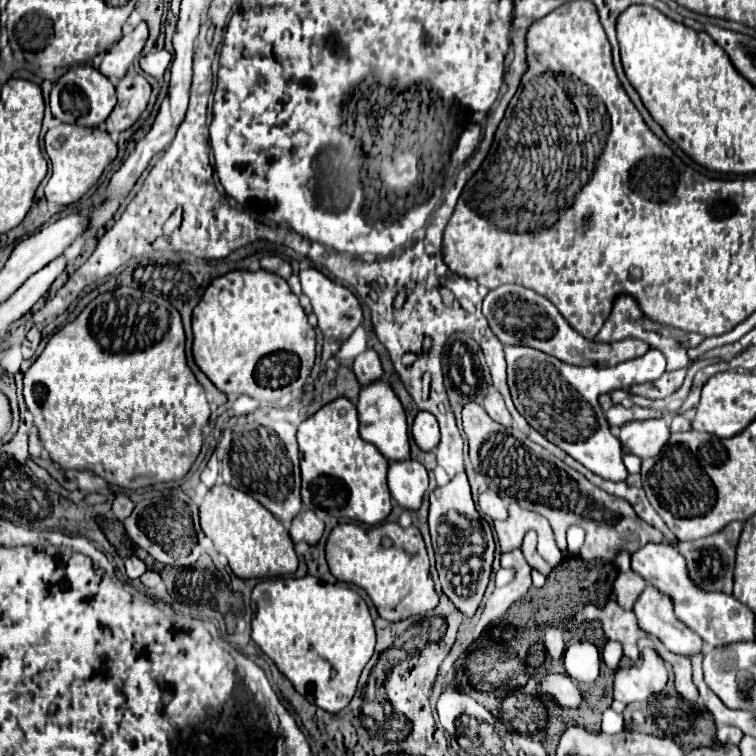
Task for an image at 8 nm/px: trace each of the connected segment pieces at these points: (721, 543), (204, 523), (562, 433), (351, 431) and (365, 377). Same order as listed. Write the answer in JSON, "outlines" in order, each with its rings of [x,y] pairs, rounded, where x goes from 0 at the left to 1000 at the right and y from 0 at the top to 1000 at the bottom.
{"outlines":[[[[968,689],[963,692],[963,697],[958,697],[955,702],[923,713],[923,716],[910,716],[910,718],[899,718],[897,729],[907,737],[910,742],[910,755],[913,763],[926,774],[934,776],[939,782],[958,782],[958,784],[968,784],[968,755],[971,755],[971,731],[974,731],[974,721],[976,721],[976,710],[981,702],[981,692],[979,689]]],[[[283,642],[265,668],[265,697],[280,713],[286,729],[302,739],[307,758],[317,766],[352,766],[384,761],[394,753],[394,735],[382,701],[339,660],[302,642]]],[[[669,456],[667,467],[677,530],[698,562],[796,634],[828,636],[831,623],[823,612],[820,583],[807,573],[791,525],[802,517],[868,504],[881,491],[878,470],[870,462],[857,462],[854,470],[815,485],[762,485],[693,456]]],[[[447,525],[399,557],[394,565],[399,663],[410,673],[426,673],[447,687],[471,687],[487,694],[508,689],[519,676],[511,642],[513,610],[474,573],[474,546],[466,530]]],[[[484,462],[468,475],[468,493],[476,504],[476,509],[487,509],[505,499],[505,483],[500,475],[500,467],[495,462]]]]}

